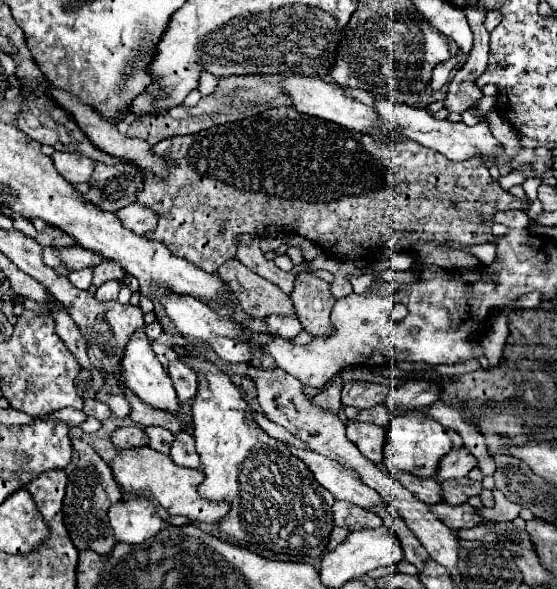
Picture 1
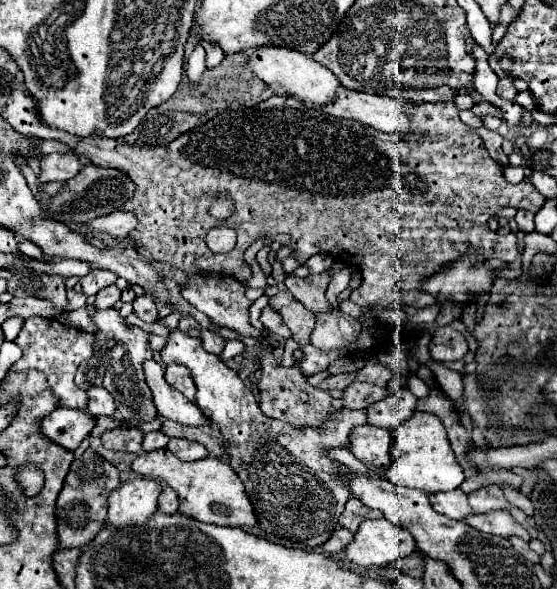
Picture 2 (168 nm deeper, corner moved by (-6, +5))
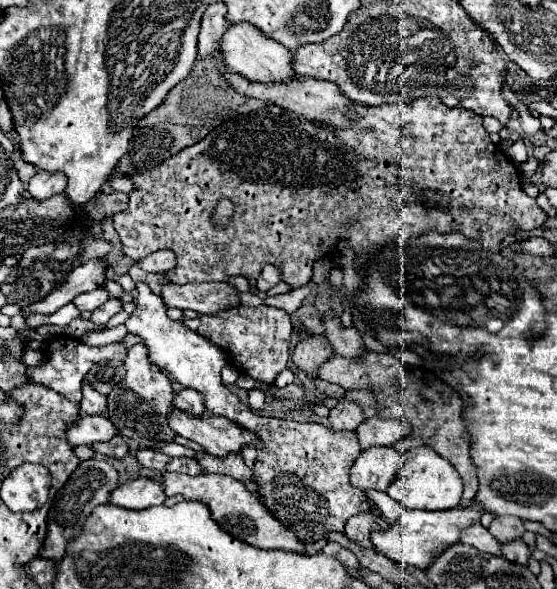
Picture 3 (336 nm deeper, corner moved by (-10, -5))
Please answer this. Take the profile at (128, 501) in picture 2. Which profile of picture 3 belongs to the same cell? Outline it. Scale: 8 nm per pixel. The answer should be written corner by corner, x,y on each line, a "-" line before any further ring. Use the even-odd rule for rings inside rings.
135,478
117,486
109,498
111,504
129,510
145,510
165,502
163,486
151,478

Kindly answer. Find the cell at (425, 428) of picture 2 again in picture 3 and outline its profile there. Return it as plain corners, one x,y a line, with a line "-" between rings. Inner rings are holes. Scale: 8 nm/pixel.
413,448
411,452
402,454
405,466
403,472
391,486
387,488
387,494
399,502
403,508
419,508
419,510
447,510
447,508
457,508
461,502
463,494
463,482
451,470
451,464
445,458
439,458
433,450
427,448

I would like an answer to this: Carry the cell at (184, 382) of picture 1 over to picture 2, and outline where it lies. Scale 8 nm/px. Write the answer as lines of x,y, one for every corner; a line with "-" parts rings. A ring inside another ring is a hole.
169,364
167,370
165,370
165,380
173,388
183,392
189,400
195,400
197,388
195,388
195,380
191,378
191,370
187,370
187,366
183,366
183,364

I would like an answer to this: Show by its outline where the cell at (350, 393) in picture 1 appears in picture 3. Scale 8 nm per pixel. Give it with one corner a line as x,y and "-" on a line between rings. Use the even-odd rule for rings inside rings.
339,400
337,406
331,408
327,418
329,418
329,426
335,432
343,432
343,430
355,430
363,422
363,412
357,404
349,400

